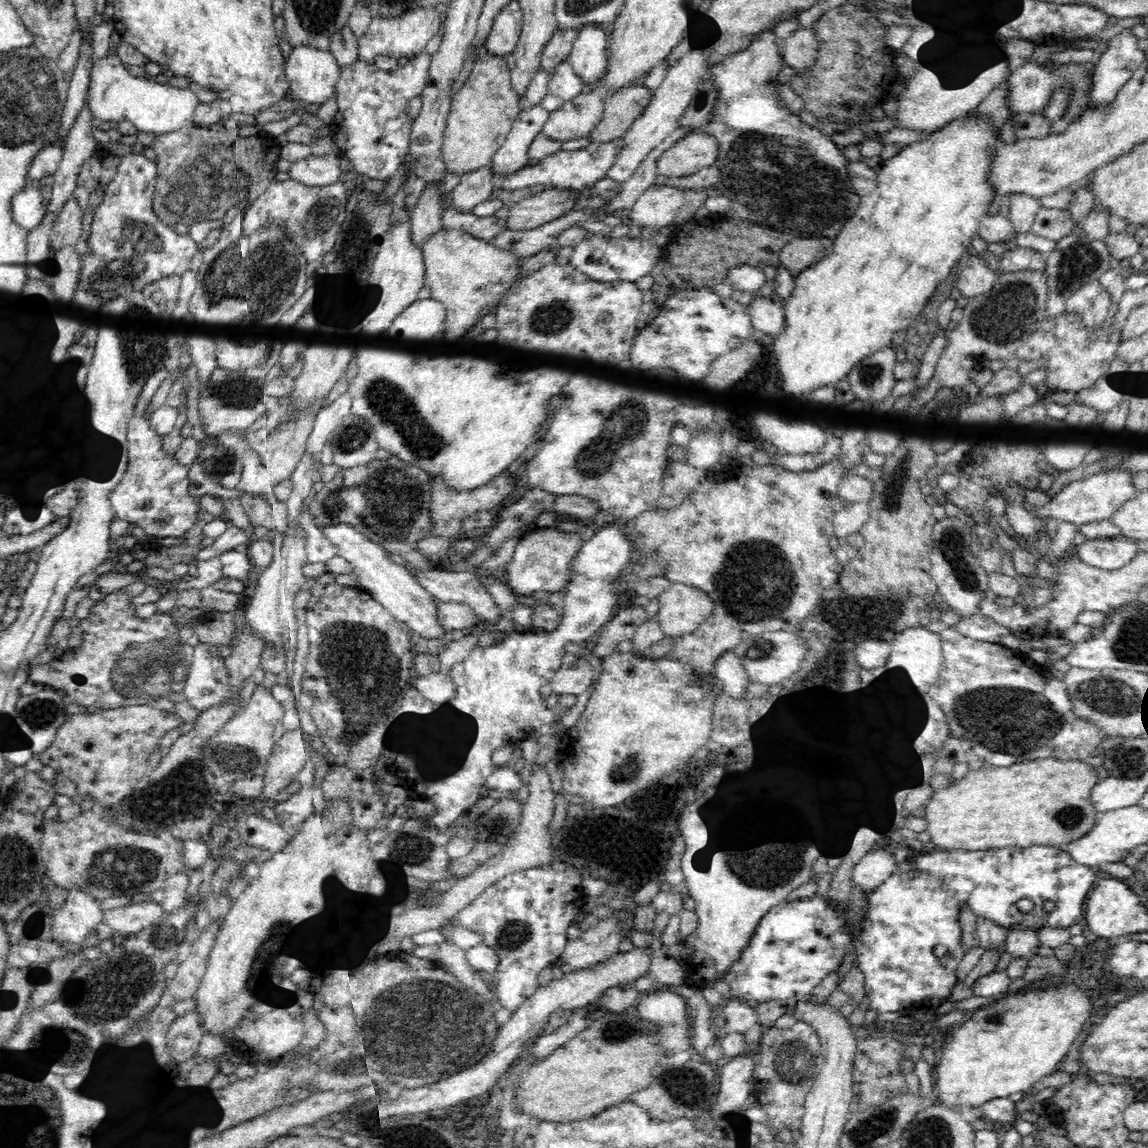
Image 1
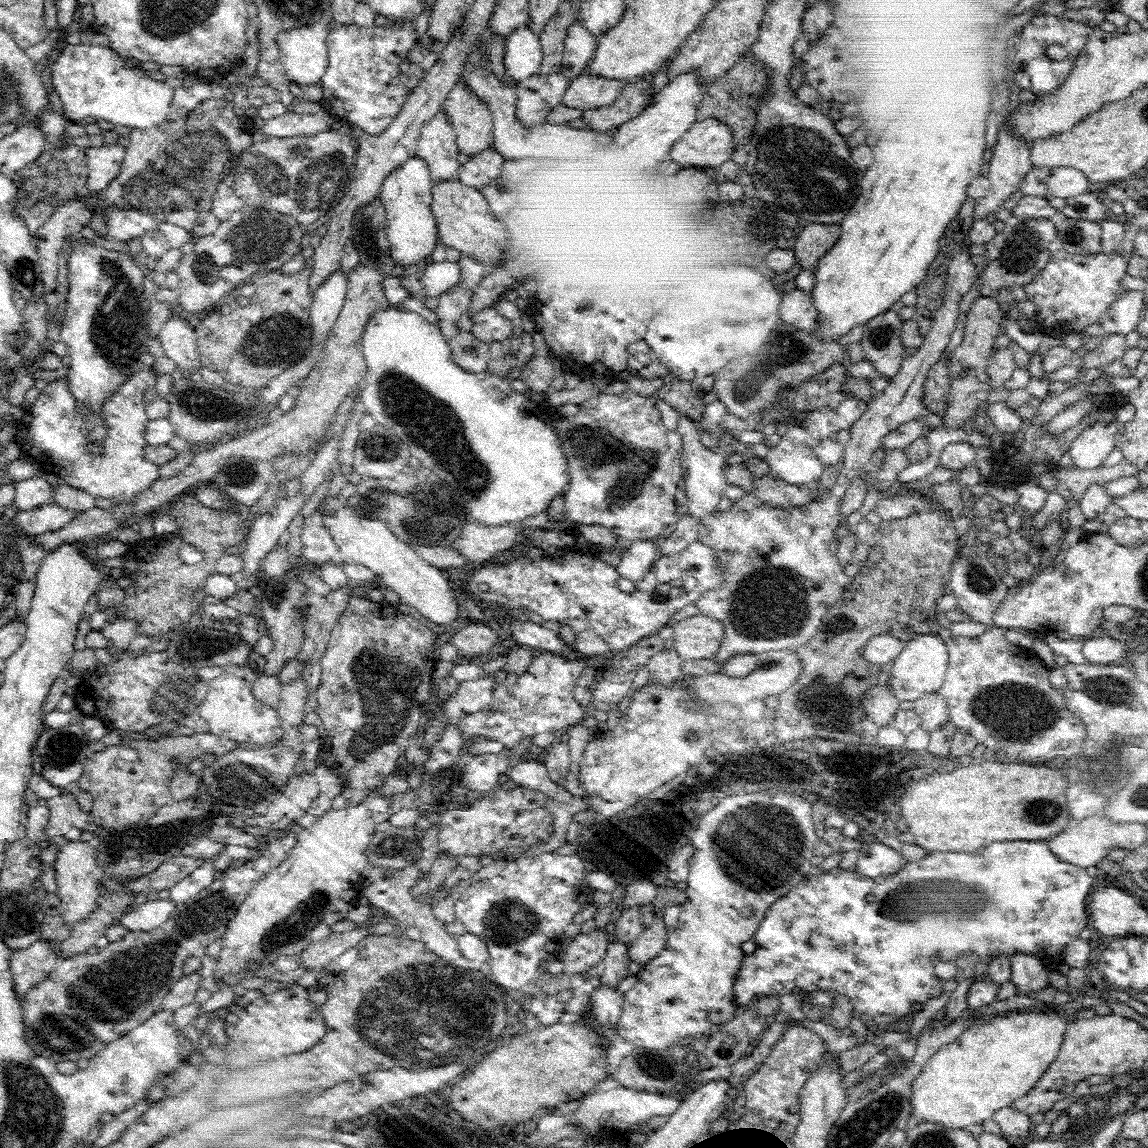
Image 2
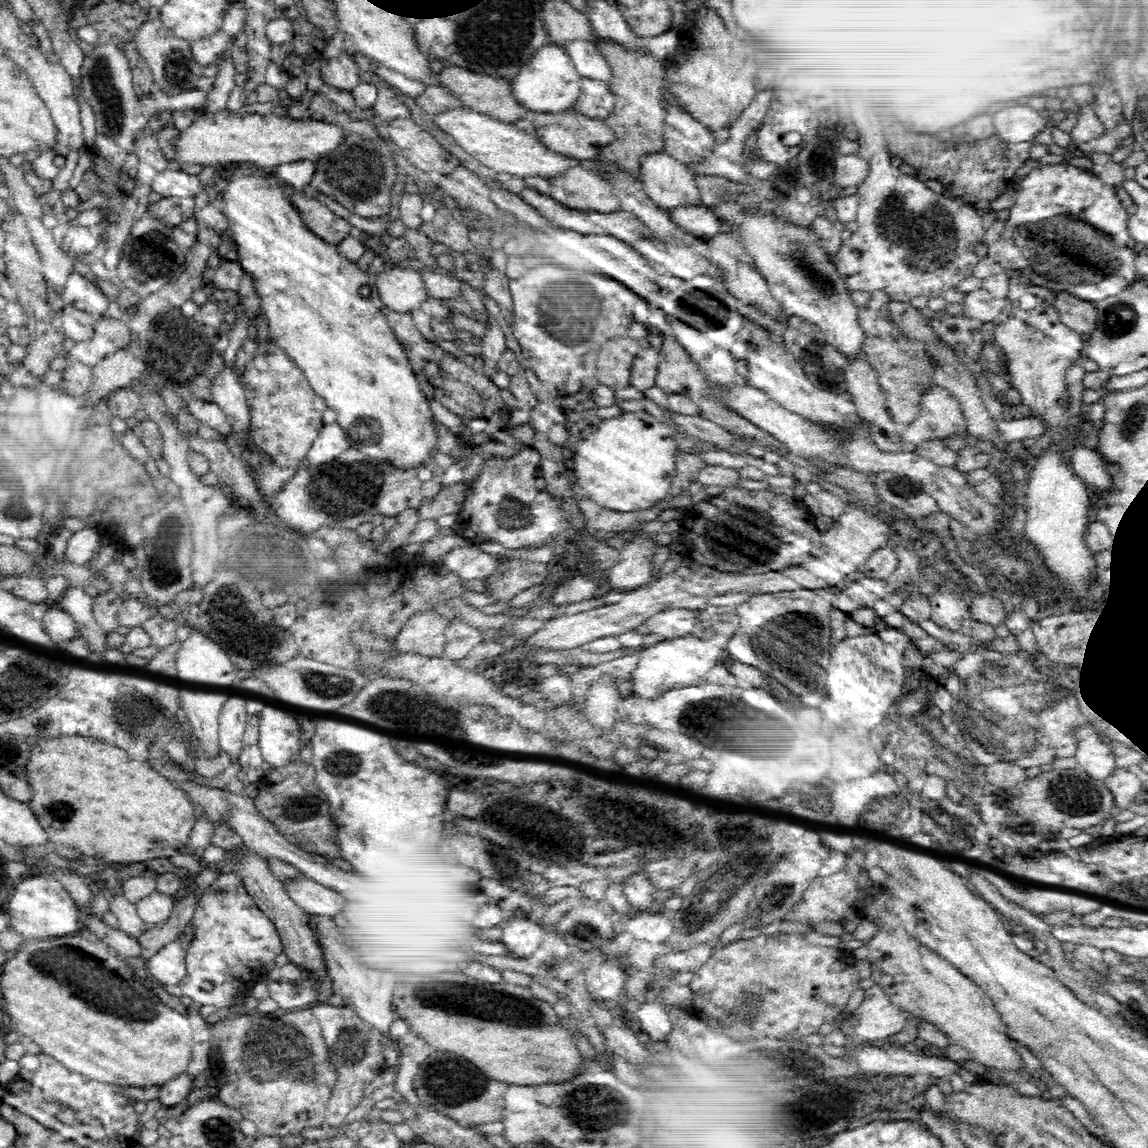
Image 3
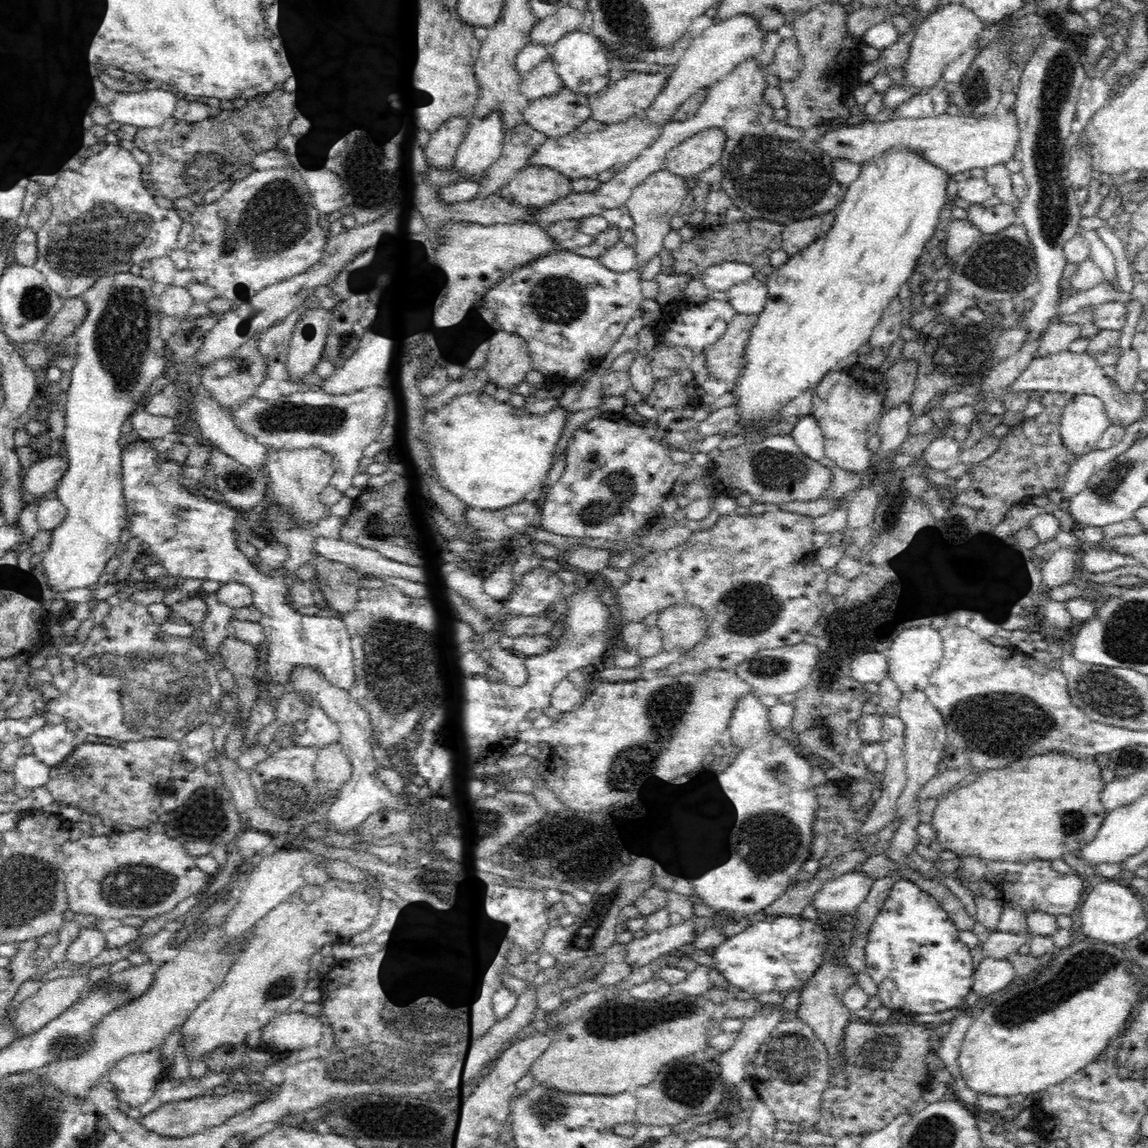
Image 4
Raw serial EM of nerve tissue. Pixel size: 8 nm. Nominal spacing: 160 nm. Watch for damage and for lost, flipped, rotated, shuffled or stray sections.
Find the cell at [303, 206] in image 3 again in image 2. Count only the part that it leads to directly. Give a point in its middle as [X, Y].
[815, 240]

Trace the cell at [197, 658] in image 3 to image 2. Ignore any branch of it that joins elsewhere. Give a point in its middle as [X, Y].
[917, 670]

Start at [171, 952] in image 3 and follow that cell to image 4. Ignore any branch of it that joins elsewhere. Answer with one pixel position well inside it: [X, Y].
[993, 975]

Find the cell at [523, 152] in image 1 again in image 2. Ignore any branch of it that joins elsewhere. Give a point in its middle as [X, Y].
[536, 96]

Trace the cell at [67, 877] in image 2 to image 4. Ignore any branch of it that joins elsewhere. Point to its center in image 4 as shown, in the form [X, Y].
[90, 943]

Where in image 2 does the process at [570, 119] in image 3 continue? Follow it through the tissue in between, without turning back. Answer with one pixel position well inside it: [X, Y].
[586, 92]

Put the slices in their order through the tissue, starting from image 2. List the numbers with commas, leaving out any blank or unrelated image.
2, 1, 4, 3

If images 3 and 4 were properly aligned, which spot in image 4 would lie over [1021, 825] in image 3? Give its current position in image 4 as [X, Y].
[133, 803]

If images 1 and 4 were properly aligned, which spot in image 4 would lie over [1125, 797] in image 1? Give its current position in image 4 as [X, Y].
[1119, 798]

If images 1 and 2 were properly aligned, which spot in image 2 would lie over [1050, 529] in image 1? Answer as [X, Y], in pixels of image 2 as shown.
[1074, 520]

